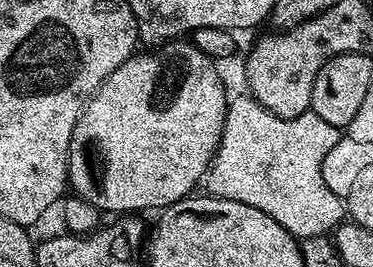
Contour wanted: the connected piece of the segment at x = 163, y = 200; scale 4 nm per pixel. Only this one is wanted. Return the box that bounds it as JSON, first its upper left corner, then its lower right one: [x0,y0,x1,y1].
[67,38,229,214]

